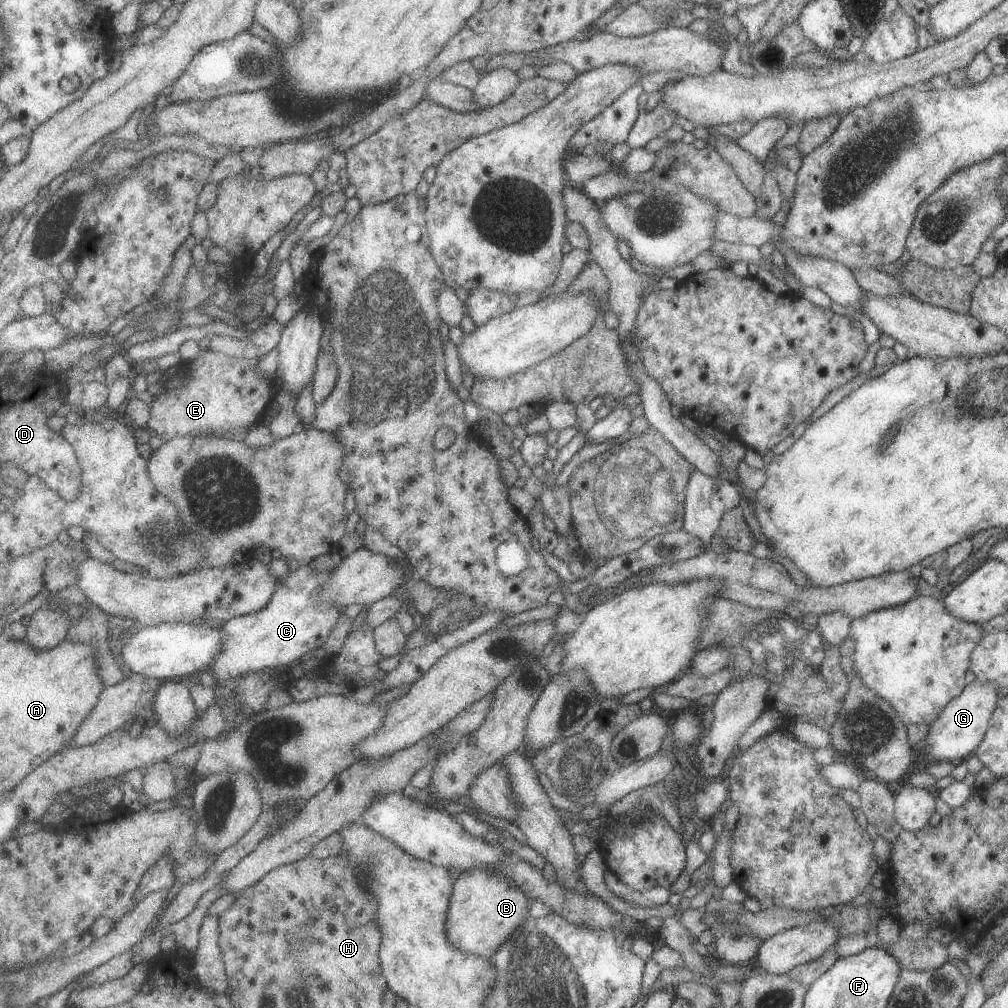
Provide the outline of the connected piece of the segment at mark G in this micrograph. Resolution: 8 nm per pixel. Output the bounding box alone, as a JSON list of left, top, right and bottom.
[918,680,1003,765]

